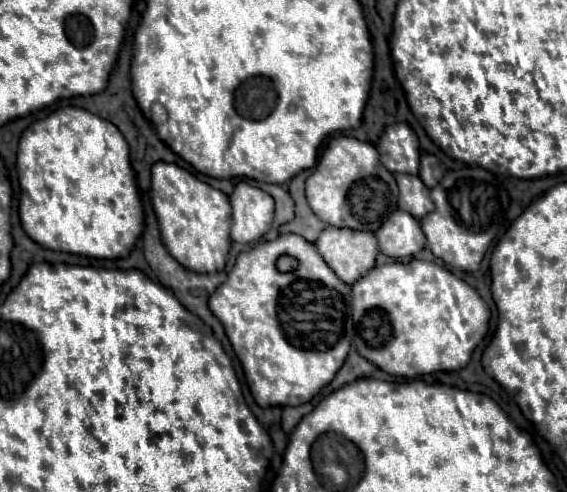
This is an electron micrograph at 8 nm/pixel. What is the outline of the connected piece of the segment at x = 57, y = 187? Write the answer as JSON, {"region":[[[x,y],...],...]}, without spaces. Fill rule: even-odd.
{"region":[[[67,106],[60,108],[51,113],[44,119],[37,120],[34,125],[30,125],[18,143],[18,179],[20,179],[20,187],[22,187],[22,195],[20,195],[20,221],[24,231],[28,233],[30,239],[34,239],[36,243],[40,243],[46,249],[54,249],[54,251],[64,251],[64,253],[78,253],[78,255],[86,255],[86,257],[96,257],[96,259],[118,259],[118,257],[128,257],[132,245],[136,243],[136,239],[142,233],[144,227],[144,213],[142,213],[142,203],[138,199],[138,189],[136,189],[136,181],[134,181],[134,173],[130,167],[130,155],[128,155],[128,143],[122,137],[122,133],[116,129],[116,125],[112,125],[106,119],[100,119],[98,115],[86,111],[86,109],[78,109],[78,107]]]}

